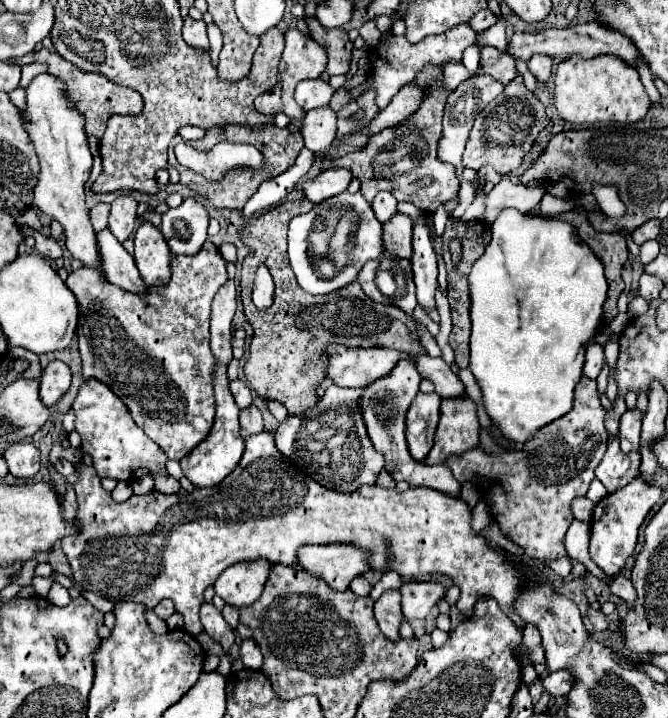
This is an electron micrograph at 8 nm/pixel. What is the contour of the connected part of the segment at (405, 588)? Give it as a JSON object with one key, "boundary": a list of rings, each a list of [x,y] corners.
{"boundary":[[[404,583],[400,587],[402,613],[408,621],[426,619],[430,609],[444,597],[444,587],[440,583]]]}

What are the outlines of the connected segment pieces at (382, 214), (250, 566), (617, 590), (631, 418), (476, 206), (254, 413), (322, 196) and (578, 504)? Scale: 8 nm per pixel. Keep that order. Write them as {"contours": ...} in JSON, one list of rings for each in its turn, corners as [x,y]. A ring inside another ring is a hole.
{"contours":[[[[386,191],[378,193],[376,199],[372,201],[372,209],[374,209],[378,221],[382,221],[382,223],[390,221],[390,217],[394,217],[394,213],[398,213],[396,205],[398,205],[396,197],[392,193],[386,193]]],[[[246,561],[224,569],[214,583],[214,591],[232,607],[252,605],[266,583],[270,565],[266,561]]],[[[622,575],[614,577],[614,581],[612,581],[612,585],[610,585],[610,591],[612,591],[614,595],[618,595],[622,601],[626,601],[626,605],[628,605],[630,609],[634,607],[636,589],[634,589],[634,585],[630,583],[630,579],[626,579],[626,577],[622,577]]],[[[638,409],[626,411],[620,417],[620,447],[624,453],[638,451],[640,447],[640,423],[642,423],[642,413]]],[[[486,182],[483,194],[476,196],[472,204],[466,209],[465,215],[459,219],[453,219],[453,223],[457,225],[458,223],[465,222],[466,220],[469,221],[471,219],[480,219],[484,213],[485,197],[493,187],[493,183]]],[[[250,405],[248,409],[240,411],[240,435],[246,439],[246,437],[260,433],[260,431],[264,431],[260,409],[256,405]]],[[[328,169],[328,171],[322,171],[318,177],[304,181],[302,189],[312,203],[322,203],[346,191],[350,179],[352,179],[352,173],[348,169]]],[[[578,497],[578,499],[572,501],[572,513],[580,521],[590,521],[592,509],[594,509],[594,503],[590,499],[586,499],[586,497]]]]}

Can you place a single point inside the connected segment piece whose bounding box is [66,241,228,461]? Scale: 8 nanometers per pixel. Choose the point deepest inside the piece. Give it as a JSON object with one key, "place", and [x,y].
{"place":[153,350]}

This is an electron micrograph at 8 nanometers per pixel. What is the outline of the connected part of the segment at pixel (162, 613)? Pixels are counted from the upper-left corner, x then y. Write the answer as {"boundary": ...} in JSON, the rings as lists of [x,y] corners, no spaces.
{"boundary":[[[164,599],[164,601],[160,601],[160,603],[154,607],[154,613],[156,613],[160,619],[168,619],[174,611],[176,611],[176,609],[174,609],[174,603],[172,603],[170,599]]]}

